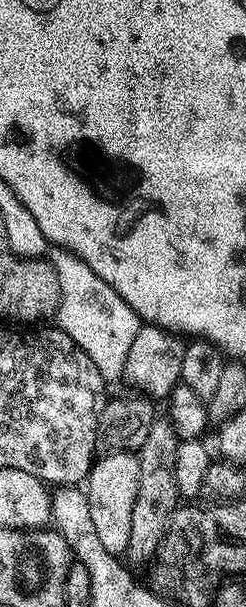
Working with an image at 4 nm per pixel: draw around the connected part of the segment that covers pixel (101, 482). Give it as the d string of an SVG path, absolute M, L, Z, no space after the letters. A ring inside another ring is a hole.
M106 452L90 467L90 474L84 483L88 500L88 512L96 527L96 536L104 543L108 552L122 556L129 551L132 536L132 504L136 504L136 492L140 484L140 464L137 453Z

